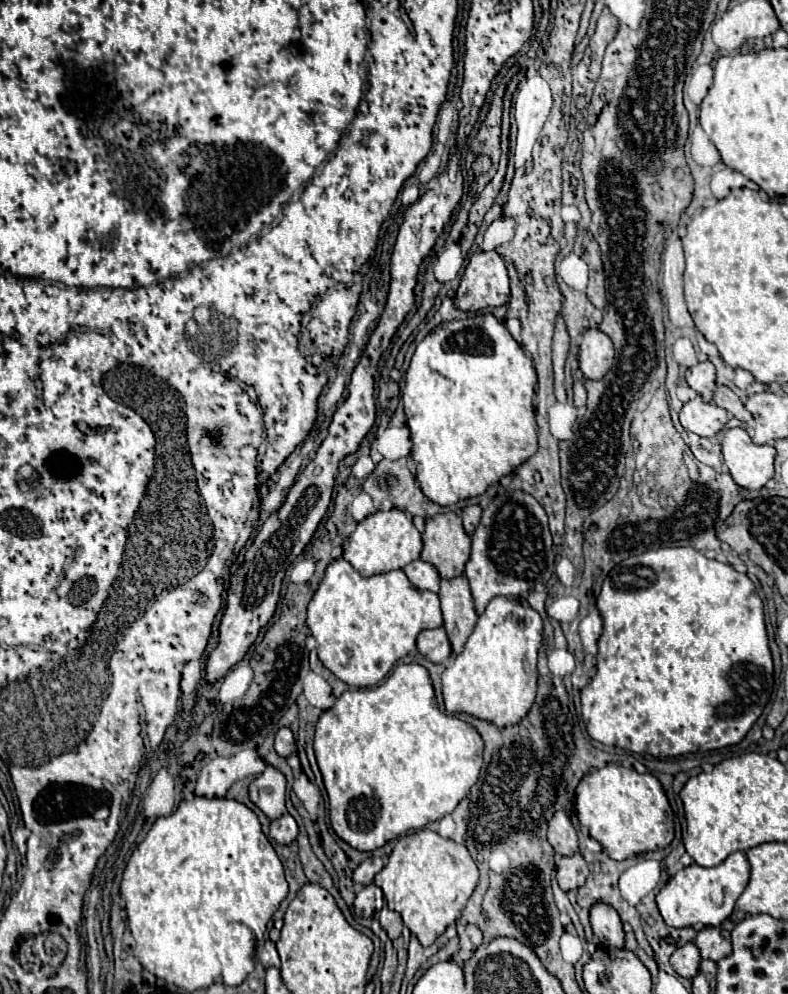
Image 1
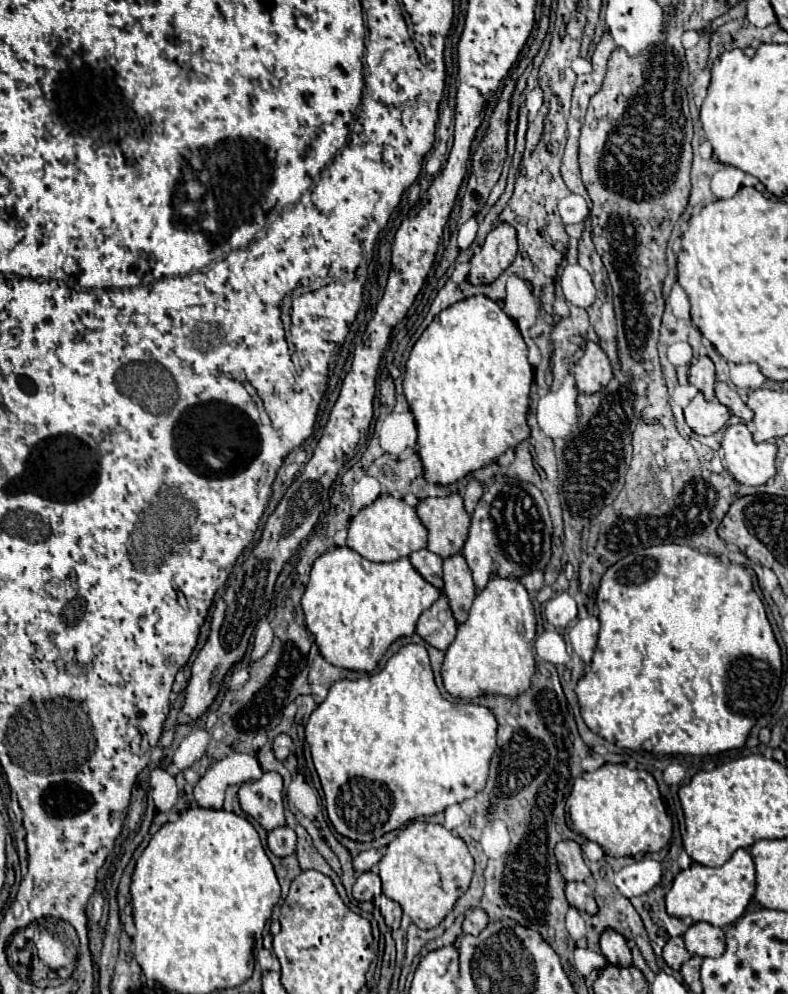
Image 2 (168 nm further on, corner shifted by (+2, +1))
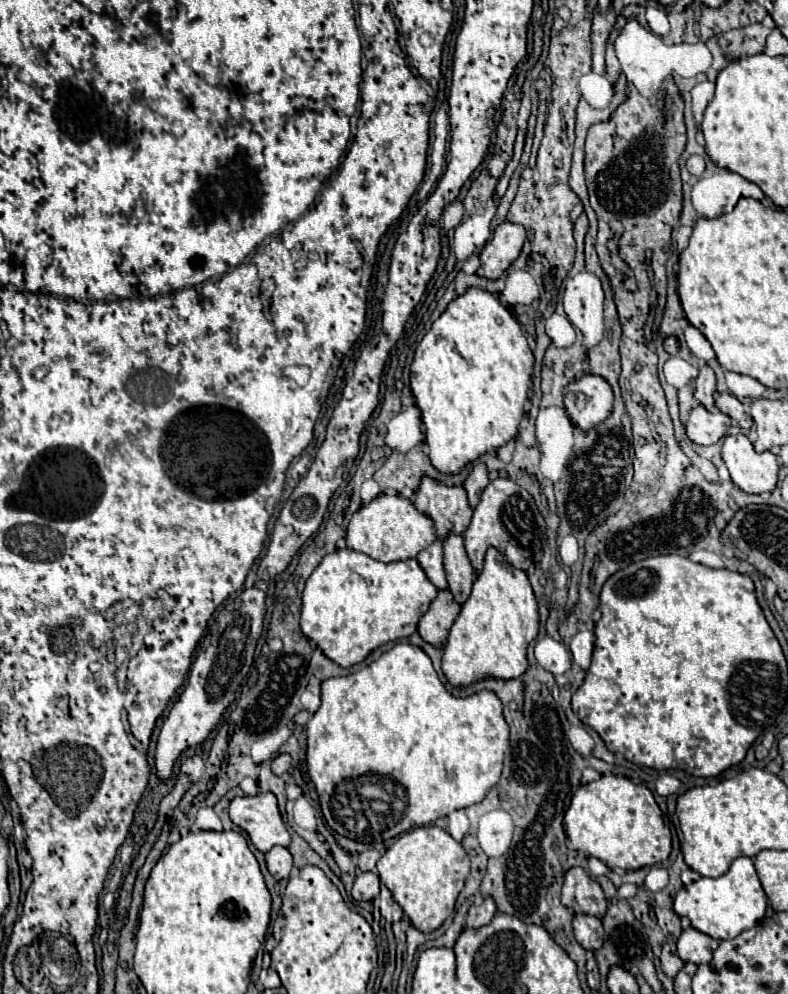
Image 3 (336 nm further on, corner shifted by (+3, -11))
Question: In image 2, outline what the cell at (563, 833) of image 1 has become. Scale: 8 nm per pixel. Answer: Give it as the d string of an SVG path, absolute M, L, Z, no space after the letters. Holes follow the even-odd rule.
M561 840L555 846L555 858L559 862L559 872L565 880L587 880L589 868L583 862L581 848L573 840Z

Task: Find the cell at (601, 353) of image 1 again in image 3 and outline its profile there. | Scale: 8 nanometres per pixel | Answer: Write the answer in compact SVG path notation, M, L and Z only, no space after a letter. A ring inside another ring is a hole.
M594 374L570 382L564 390L564 408L572 424L580 430L592 430L592 426L604 422L612 412L612 402L610 384Z

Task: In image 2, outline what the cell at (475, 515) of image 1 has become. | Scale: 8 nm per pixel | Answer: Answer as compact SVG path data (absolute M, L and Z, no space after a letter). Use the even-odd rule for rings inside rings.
M469 482L469 484L467 484L467 488L465 488L465 496L463 496L467 514L471 514L471 512L475 510L475 506L477 506L479 498L481 498L481 484L479 484L479 482Z

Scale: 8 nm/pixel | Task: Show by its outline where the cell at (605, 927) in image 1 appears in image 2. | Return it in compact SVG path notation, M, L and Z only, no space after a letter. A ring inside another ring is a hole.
M603 930L601 938L601 952L603 956L615 966L629 966L631 964L631 950L617 930Z

